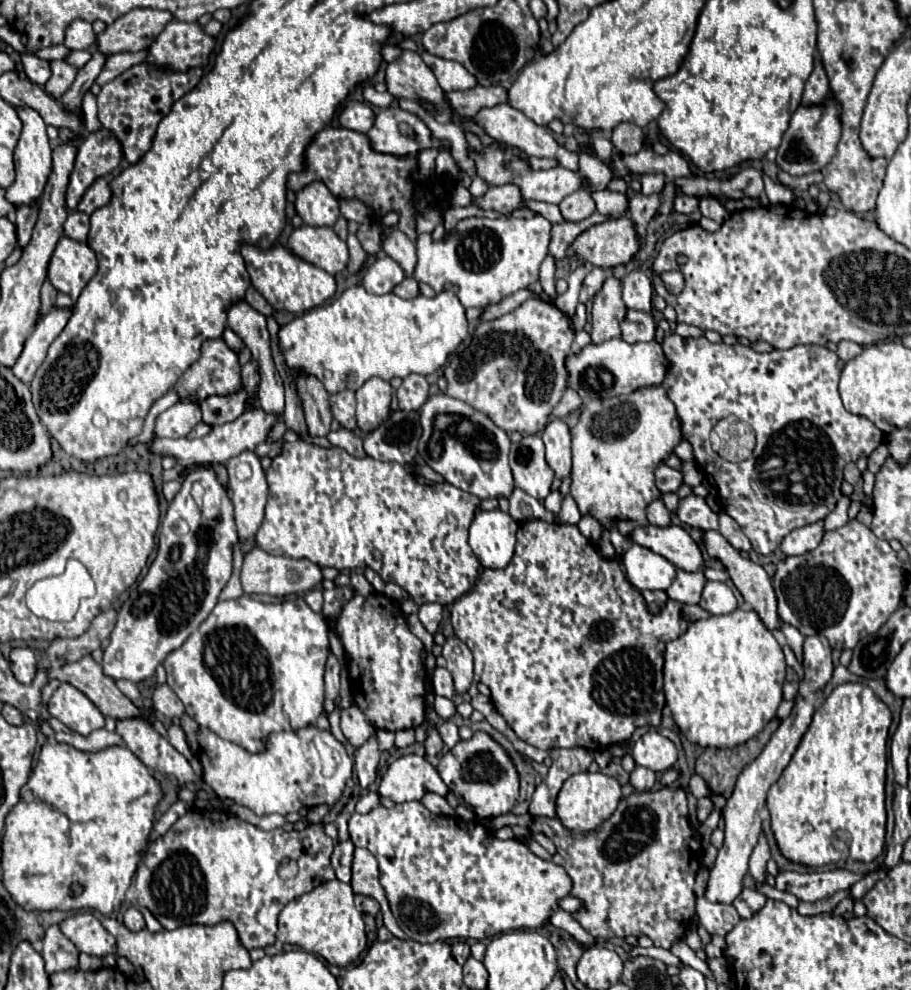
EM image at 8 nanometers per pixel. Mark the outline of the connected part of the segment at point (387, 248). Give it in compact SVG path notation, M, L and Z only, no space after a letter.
M392 228L392 232L384 238L382 248L390 258L394 258L404 268L406 276L412 276L412 270L416 266L416 246L404 232Z

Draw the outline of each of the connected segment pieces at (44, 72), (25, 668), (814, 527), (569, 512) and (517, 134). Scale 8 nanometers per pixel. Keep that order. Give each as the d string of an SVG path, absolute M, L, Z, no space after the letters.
M22 54L22 66L24 66L24 72L26 76L36 82L38 86L44 86L50 76L52 76L52 70L50 70L50 64L46 60L40 60L36 56L30 56L30 54Z
M14 648L10 652L10 668L14 672L14 678L26 686L36 678L36 664L38 658L30 648Z
M818 520L814 524L792 530L782 540L782 552L786 556L802 556L814 550L822 542L822 538L824 538L824 520Z
M566 494L564 496L564 502L562 502L562 510L560 510L560 514L558 514L558 520L562 522L562 524L578 524L578 520L580 520L580 510L578 510L578 506L576 506L576 500L572 498L572 494Z
M496 104L492 108L480 108L478 114L472 118L490 138L496 138L498 142L508 142L508 146L520 146L520 150L524 150L524 154L528 156L536 156L536 158L558 158L560 166L568 168L568 170L576 170L576 154L568 152L566 148L562 148L560 144L556 144L556 140L552 138L552 134L542 128L536 126L528 116L520 114L520 110L512 110L512 106L508 104Z

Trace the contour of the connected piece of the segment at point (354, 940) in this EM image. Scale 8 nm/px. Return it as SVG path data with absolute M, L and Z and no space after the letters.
M330 880L320 884L308 894L288 902L278 918L276 938L286 944L300 946L302 950L324 958L328 964L346 968L354 964L366 950L366 930L362 914L354 906L354 892L350 884Z

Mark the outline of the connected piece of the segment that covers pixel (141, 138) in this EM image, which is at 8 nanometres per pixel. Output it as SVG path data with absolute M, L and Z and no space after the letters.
M136 64L102 86L98 94L98 120L116 136L128 164L136 164L152 148L158 122L170 112L176 100L198 86L202 76L202 68L188 70L188 74L164 74L164 70L144 70L144 66Z

